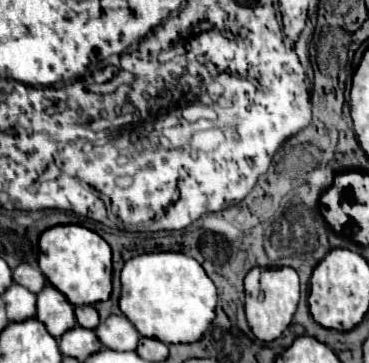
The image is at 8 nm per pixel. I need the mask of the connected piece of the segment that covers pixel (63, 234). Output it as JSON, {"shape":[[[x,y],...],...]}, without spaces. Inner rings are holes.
{"shape":[[[77,224],[53,226],[41,234],[39,250],[41,272],[73,306],[95,304],[109,298],[113,274],[111,248],[99,234]]]}

